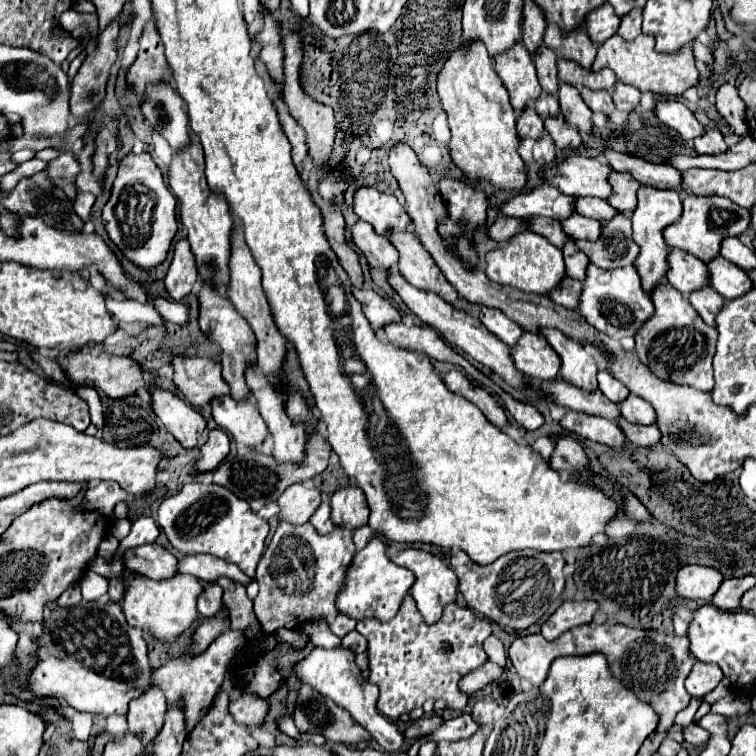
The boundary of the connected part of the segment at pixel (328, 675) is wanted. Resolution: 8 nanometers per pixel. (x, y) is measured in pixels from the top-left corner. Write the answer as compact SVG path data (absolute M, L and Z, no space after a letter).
M343 646L325 650L325 648L313 648L307 658L297 662L293 666L293 676L299 680L299 684L309 684L319 694L331 698L337 706L349 710L349 714L369 730L369 734L383 746L387 752L397 752L405 744L405 736L399 732L395 724L391 724L389 718L381 716L375 708L375 702L379 697L379 688L375 684L369 684L361 678L361 670L355 666L355 654Z

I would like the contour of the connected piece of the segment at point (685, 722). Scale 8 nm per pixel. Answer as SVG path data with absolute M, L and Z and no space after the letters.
M691 700L689 702L689 706L675 718L675 722L679 724L679 726L689 726L691 722L693 722L693 716L695 716L695 712L697 712L697 708L699 708L699 700Z

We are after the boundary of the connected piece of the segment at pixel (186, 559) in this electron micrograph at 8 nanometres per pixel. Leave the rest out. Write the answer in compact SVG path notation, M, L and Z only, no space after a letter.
M207 554L179 556L179 572L191 574L203 582L215 582L219 576L225 576L243 586L249 586L249 582L251 582L251 578L237 564L229 564L221 558L213 558Z

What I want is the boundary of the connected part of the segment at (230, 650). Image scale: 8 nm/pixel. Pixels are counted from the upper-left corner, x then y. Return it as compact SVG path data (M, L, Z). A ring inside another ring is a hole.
M243 630L221 634L215 642L209 644L209 648L205 652L185 654L181 658L167 662L165 666L161 666L153 672L151 683L163 690L163 694L167 698L167 706L169 706L169 702L177 702L177 698L185 698L185 720L189 722L189 730L209 712L215 690L223 682L223 672L243 644L245 644L245 632Z

